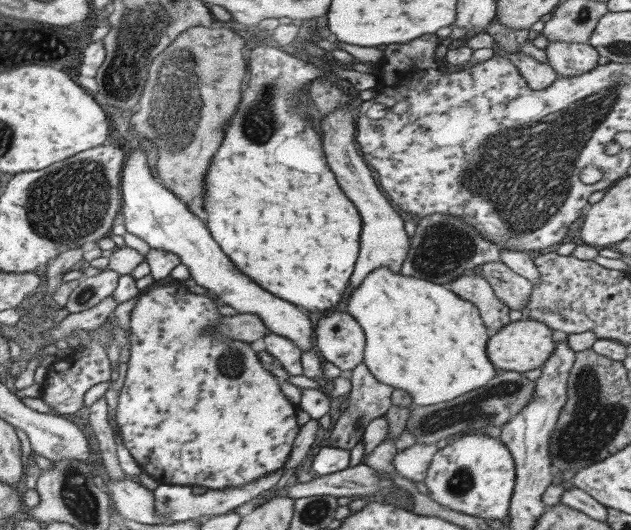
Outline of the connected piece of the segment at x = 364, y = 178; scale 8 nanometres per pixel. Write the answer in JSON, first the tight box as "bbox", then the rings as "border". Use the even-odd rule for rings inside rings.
{"bbox":[320,104,410,289],"border":[[[345,104],[345,106],[339,106],[337,110],[329,112],[321,120],[320,129],[323,132],[321,141],[327,167],[335,175],[339,189],[355,205],[361,220],[359,253],[351,275],[348,277],[349,287],[355,289],[369,272],[378,267],[386,267],[389,271],[398,273],[405,259],[410,239],[403,230],[402,217],[399,216],[397,209],[388,202],[389,199],[381,194],[381,190],[377,189],[368,165],[355,149],[356,143],[353,137],[355,135],[355,126],[353,125],[355,124],[351,120],[351,110],[349,104]]]}

